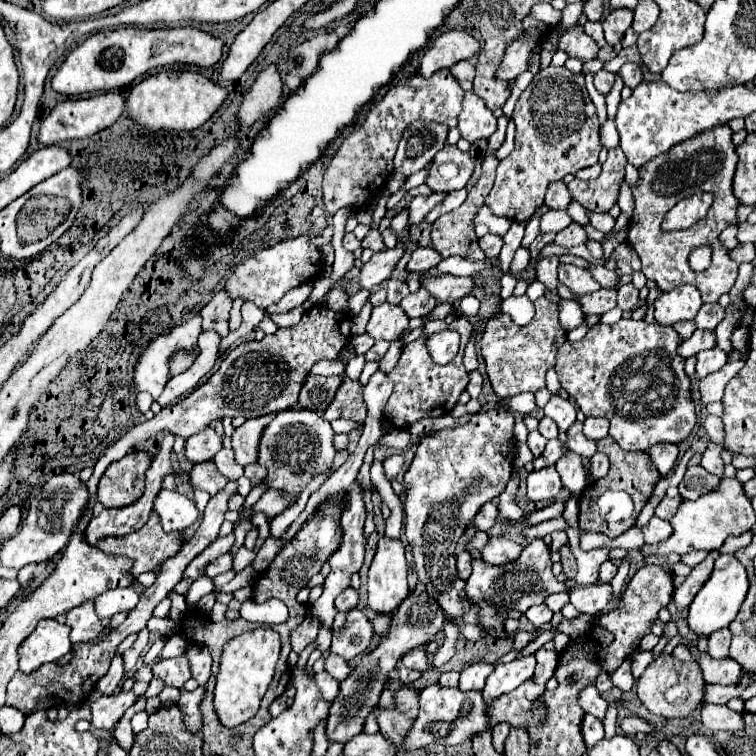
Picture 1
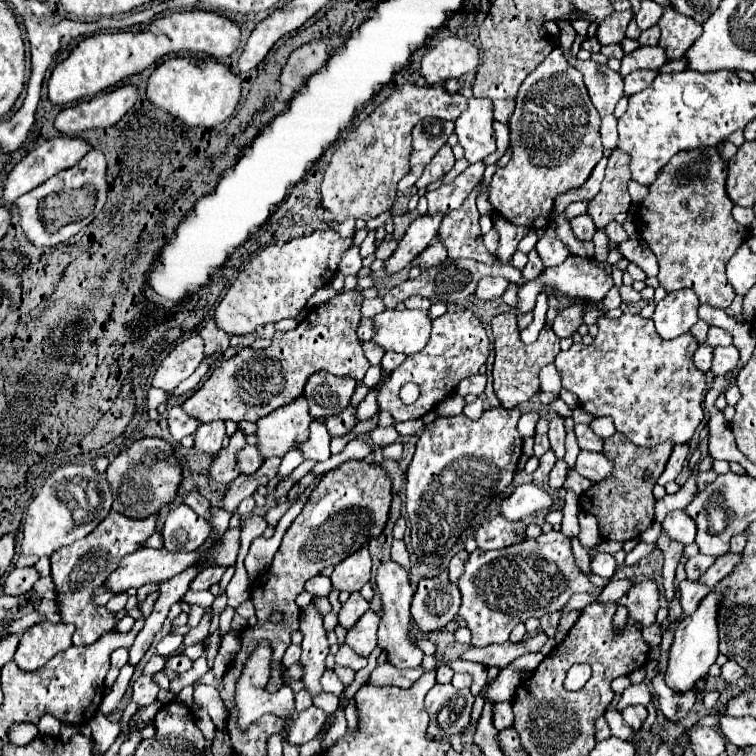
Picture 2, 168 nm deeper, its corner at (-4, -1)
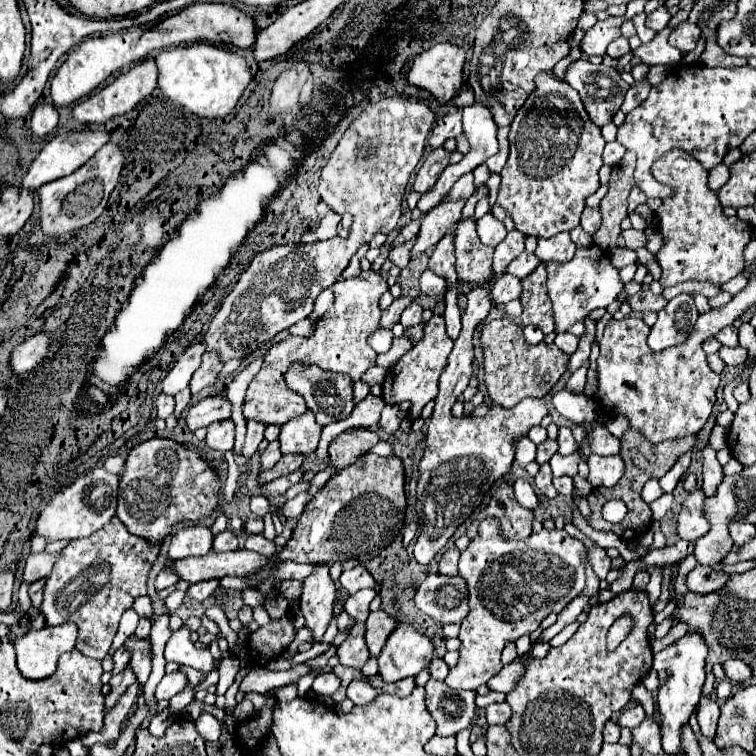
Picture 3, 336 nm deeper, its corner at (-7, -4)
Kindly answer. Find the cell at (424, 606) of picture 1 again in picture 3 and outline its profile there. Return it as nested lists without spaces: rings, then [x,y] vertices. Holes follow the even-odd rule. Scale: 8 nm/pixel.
[[[427,575],[415,593],[415,605],[441,625],[461,623],[469,613],[467,601],[469,591],[461,575]]]

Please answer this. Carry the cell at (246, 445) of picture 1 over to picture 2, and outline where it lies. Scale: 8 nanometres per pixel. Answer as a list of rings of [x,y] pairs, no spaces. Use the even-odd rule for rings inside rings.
[[[304,396],[296,398],[288,406],[274,410],[272,414],[256,422],[256,448],[262,458],[284,456],[296,442],[308,436],[308,424],[312,422],[308,402]]]

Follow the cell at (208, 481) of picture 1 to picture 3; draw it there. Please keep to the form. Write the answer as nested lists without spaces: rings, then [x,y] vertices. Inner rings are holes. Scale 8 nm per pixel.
[[[249,419],[247,421],[247,439],[245,439],[245,445],[243,445],[243,457],[251,457],[259,443],[263,441],[263,433],[265,433],[265,427],[261,421],[255,421],[255,419]]]

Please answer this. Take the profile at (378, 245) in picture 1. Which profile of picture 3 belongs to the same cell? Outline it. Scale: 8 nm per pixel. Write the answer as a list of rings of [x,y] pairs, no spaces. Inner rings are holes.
[[[407,241],[407,243],[403,243],[403,245],[397,245],[397,247],[389,253],[389,259],[403,269],[403,267],[411,261],[411,249],[413,249],[413,241]]]

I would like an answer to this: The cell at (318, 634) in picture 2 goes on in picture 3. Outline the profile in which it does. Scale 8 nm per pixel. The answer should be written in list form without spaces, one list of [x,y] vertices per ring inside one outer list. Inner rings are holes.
[[[315,565],[313,573],[303,581],[301,611],[305,615],[305,627],[313,631],[315,641],[319,641],[331,621],[331,607],[335,601],[335,585],[329,577],[329,565]]]

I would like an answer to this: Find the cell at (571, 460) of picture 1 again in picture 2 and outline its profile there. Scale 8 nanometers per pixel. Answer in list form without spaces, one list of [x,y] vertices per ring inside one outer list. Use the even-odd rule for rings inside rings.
[[[580,450],[574,470],[578,474],[582,474],[584,478],[590,478],[590,480],[600,482],[600,480],[604,480],[604,478],[610,476],[612,462],[608,462],[608,458],[604,458],[604,454],[600,454],[600,452]]]

